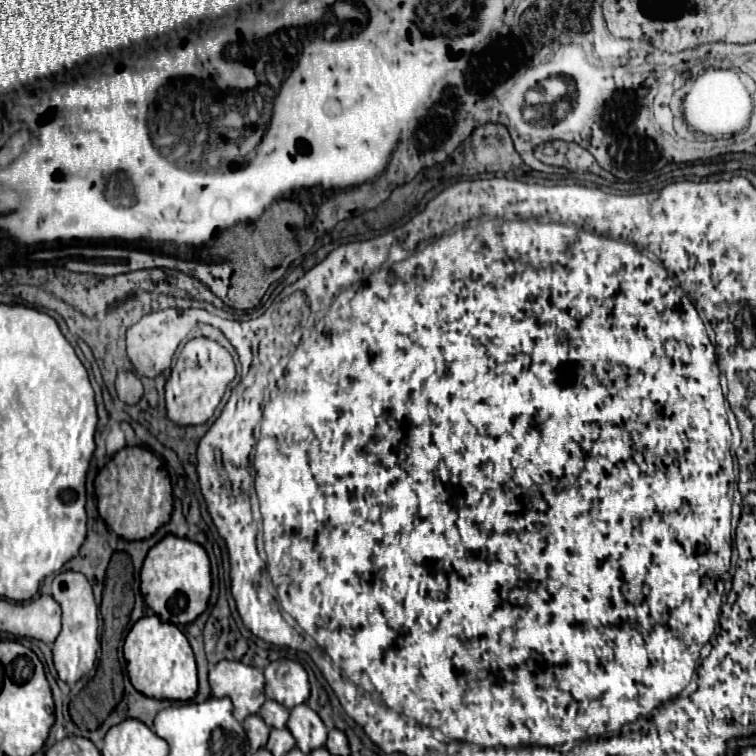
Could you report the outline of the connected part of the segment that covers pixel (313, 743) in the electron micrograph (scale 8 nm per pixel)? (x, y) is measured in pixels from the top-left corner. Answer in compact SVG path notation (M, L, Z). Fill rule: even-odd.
M300 704L290 710L288 728L296 738L296 746L304 754L310 754L314 748L320 748L326 744L328 730L320 720L320 716L308 704Z

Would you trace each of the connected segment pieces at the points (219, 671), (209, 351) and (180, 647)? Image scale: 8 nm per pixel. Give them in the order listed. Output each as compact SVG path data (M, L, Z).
M222 660L208 676L212 694L218 698L228 696L234 704L234 718L244 722L246 716L258 714L264 704L264 674L242 662Z
M192 338L186 342L182 352L176 358L172 374L166 382L166 408L168 418L174 424L190 426L190 424L204 424L220 404L224 390L230 380L234 380L236 368L230 352L214 340L208 338Z
M158 616L140 618L124 639L126 670L132 686L144 696L158 700L192 700L198 692L196 660L188 638L170 622L162 622Z

